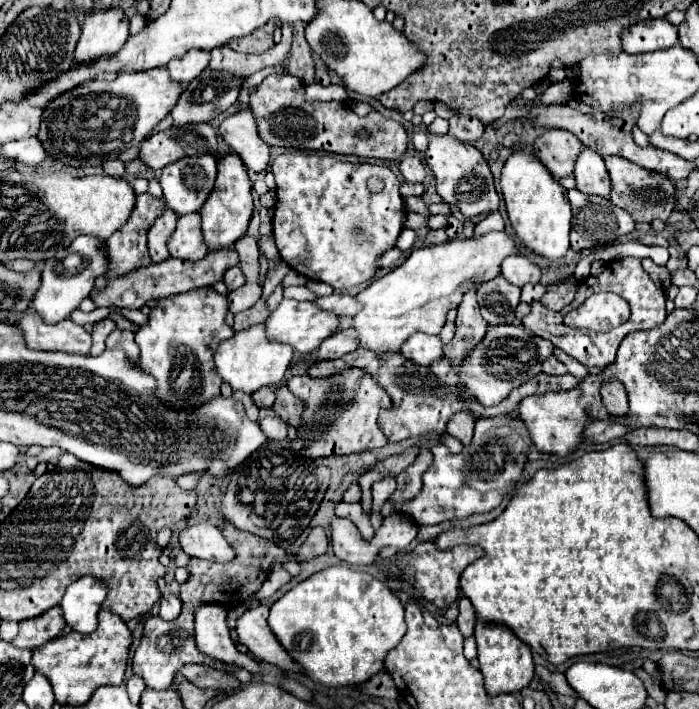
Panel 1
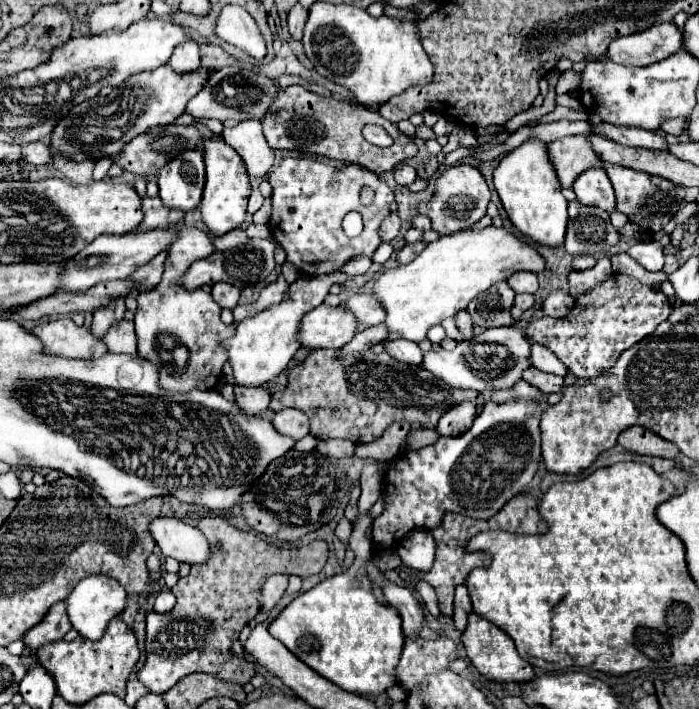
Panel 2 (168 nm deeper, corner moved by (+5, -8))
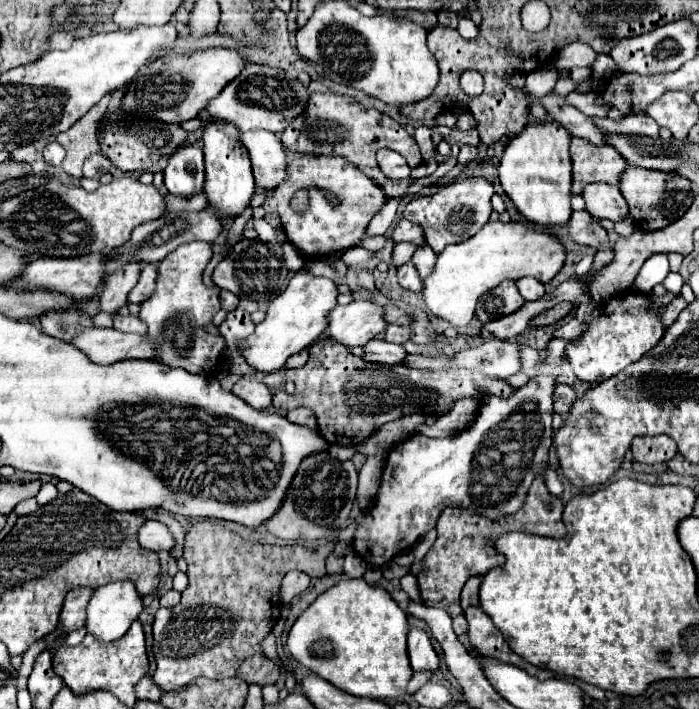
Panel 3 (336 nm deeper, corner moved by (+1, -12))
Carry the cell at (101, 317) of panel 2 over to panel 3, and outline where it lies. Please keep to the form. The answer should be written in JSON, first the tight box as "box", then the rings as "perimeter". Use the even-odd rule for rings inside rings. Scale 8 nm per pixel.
{"box":[99,264,143,316],"perimeter":[[[127,264],[123,272],[115,272],[115,276],[103,280],[99,294],[101,312],[115,316],[123,306],[127,306],[127,294],[139,280],[139,268],[143,268],[143,264]]]}

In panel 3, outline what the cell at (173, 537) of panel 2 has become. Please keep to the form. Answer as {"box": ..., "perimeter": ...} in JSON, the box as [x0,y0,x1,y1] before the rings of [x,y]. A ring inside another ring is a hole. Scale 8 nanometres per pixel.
{"box":[139,520,175,552],"perimeter":[[[147,520],[143,528],[139,528],[139,544],[147,550],[161,552],[161,550],[173,550],[175,548],[175,536],[169,532],[169,528],[159,520]]]}

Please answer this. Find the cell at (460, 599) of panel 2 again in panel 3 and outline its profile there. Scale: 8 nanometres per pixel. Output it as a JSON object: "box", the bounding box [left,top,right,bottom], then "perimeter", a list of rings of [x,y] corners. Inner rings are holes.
{"box":[461,576,481,610],"perimeter":[[[475,576],[475,578],[469,578],[467,584],[463,586],[463,590],[461,590],[461,608],[463,610],[479,604],[479,584],[481,584],[481,576]]]}

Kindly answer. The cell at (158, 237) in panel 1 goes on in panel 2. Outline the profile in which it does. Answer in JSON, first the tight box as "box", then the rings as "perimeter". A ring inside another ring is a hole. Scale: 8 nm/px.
{"box":[129,252,167,290],"perimeter":[[[161,252],[157,254],[151,262],[147,262],[145,266],[139,266],[131,276],[129,280],[139,280],[139,284],[151,284],[151,290],[159,284],[161,276],[163,276],[163,262],[167,258],[167,252]]]}

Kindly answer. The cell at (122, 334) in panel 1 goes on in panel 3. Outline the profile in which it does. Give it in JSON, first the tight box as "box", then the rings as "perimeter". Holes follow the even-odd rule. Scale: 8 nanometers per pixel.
{"box":[113,316,147,336],"perimeter":[[[115,316],[113,320],[113,328],[115,330],[121,330],[121,332],[129,332],[129,334],[139,334],[139,336],[145,336],[147,334],[147,326],[137,318],[137,316]]]}

